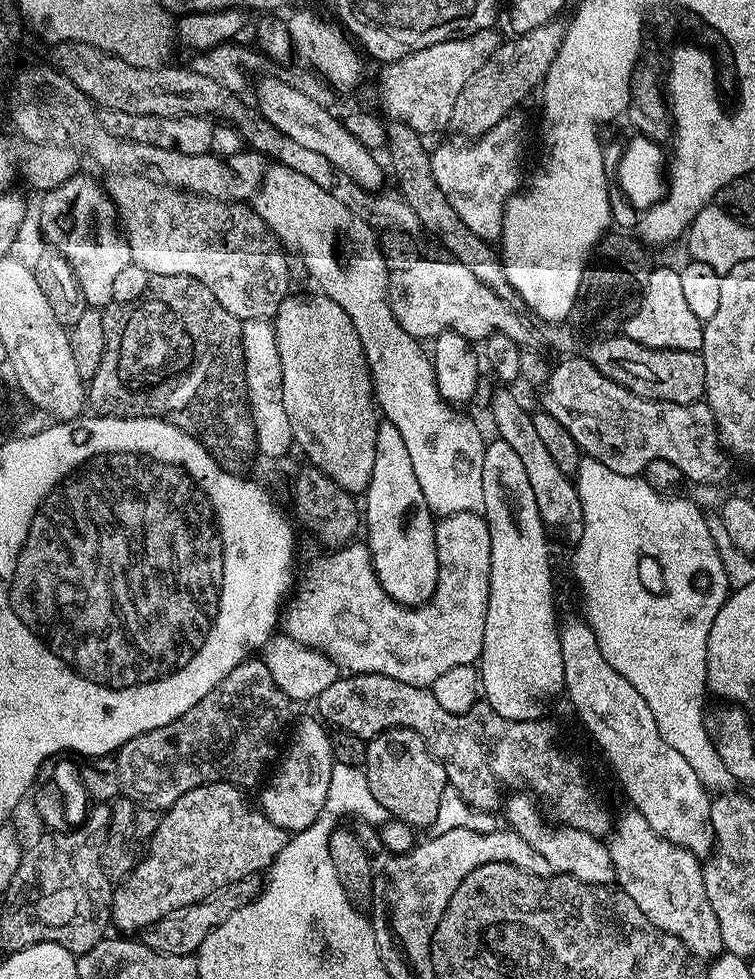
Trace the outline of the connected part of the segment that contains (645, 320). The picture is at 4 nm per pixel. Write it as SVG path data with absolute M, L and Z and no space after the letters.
M675 267L673 269L654 268L647 273L642 284L642 295L646 297L646 302L638 302L634 308L640 318L629 315L622 328L623 335L629 336L643 348L700 352L703 344L704 347L706 344L706 328L698 318L698 314L690 310L690 305L682 294L682 278L679 271Z

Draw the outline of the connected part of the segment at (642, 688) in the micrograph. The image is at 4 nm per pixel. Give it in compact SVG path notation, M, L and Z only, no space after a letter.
M589 456L581 459L574 483L578 490L578 498L582 502L584 529L582 538L574 545L573 552L576 553L572 556L572 572L576 575L576 584L580 587L581 594L584 595L583 619L587 620L588 625L594 630L596 641L606 662L610 662L610 666L614 666L614 670L618 670L618 674L622 674L622 678L626 678L630 682L630 686L634 686L634 690L638 690L638 694L642 694L642 698L646 698L646 706L650 706L650 710L654 714L654 722L658 722L658 734L662 734L662 742L666 742L666 746L678 750L678 754L682 754L682 758L686 758L686 762L690 762L694 774L698 774L698 782L702 782L702 786L708 789L709 793L723 794L733 791L734 781L730 770L726 770L726 766L722 766L722 758L718 758L718 750L714 750L714 744L710 742L708 731L704 725L706 715L704 696L709 695L708 679L706 678L706 642L710 638L710 626L714 626L714 618L718 618L718 610L722 610L725 600L730 595L728 575L722 566L718 546L714 546L714 538L710 534L709 517L704 516L703 510L694 501L679 500L679 495L676 494L655 492L640 476L614 474L614 470L610 470L610 466L602 466L602 462Z

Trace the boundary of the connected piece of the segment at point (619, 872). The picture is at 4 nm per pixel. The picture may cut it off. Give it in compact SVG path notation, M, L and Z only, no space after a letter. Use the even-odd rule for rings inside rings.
M627 810L615 821L607 841L608 857L612 859L615 883L662 930L674 934L688 947L697 961L711 961L725 951L718 918L710 906L704 885L701 861L682 846L660 836L635 810Z

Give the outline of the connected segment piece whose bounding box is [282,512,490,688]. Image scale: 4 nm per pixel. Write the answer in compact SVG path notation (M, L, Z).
M459 512L437 523L438 586L431 601L419 608L406 608L390 599L378 582L371 552L364 546L354 547L333 551L325 560L306 569L301 580L299 577L298 587L282 612L283 635L302 646L324 652L345 673L382 674L419 688L438 682L454 666L475 665L479 661L490 586L490 530L481 513Z

